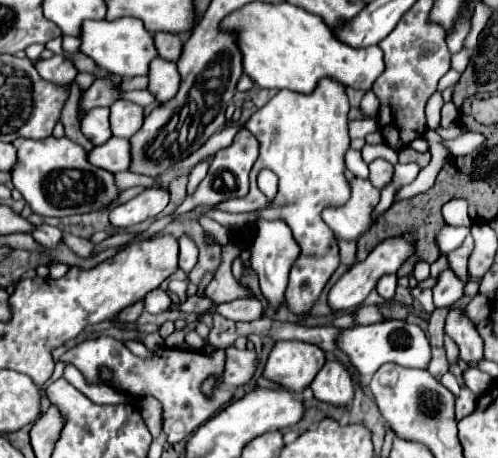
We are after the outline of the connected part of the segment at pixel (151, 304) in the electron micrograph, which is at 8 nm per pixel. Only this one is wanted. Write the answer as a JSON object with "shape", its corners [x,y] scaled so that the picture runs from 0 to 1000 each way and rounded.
{"shape":[[[307,631],[295,648],[291,648],[291,679],[299,683],[327,683],[343,670],[343,648],[331,631]]]}

